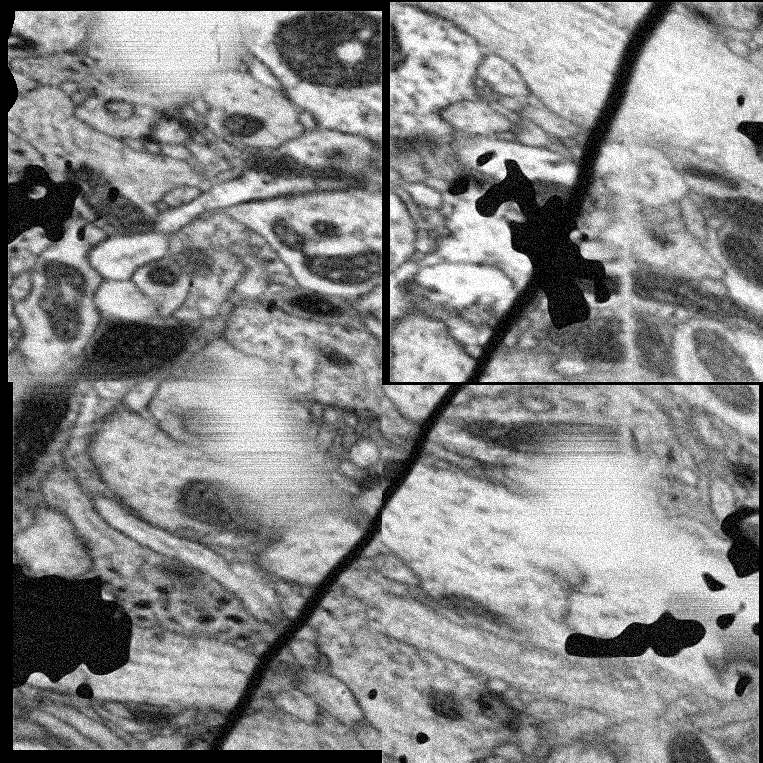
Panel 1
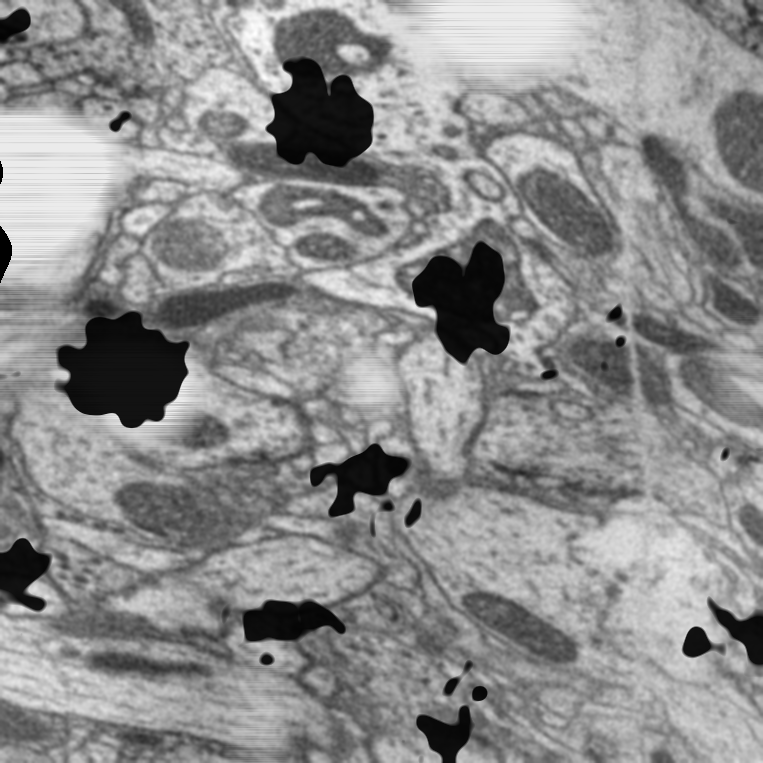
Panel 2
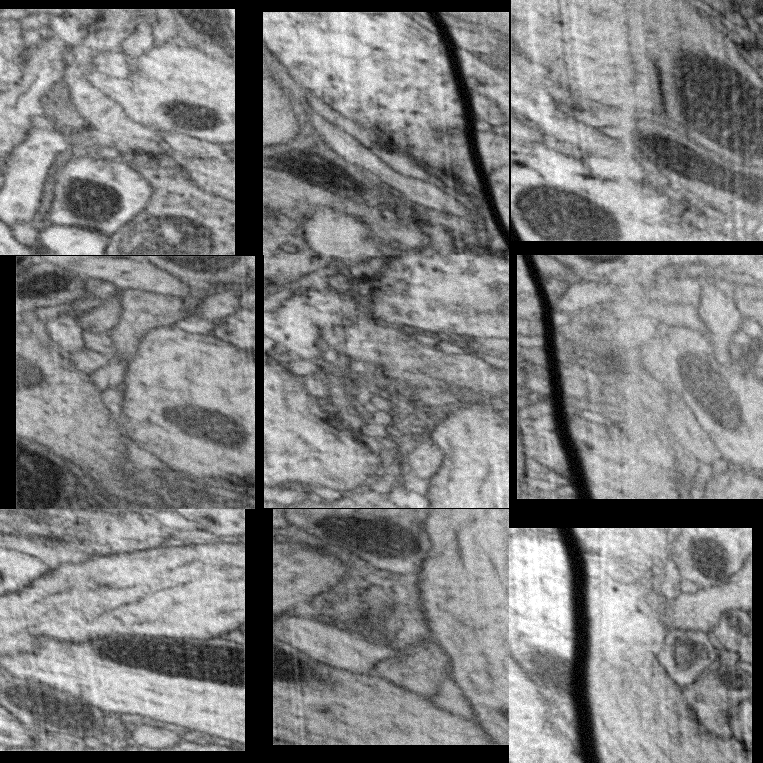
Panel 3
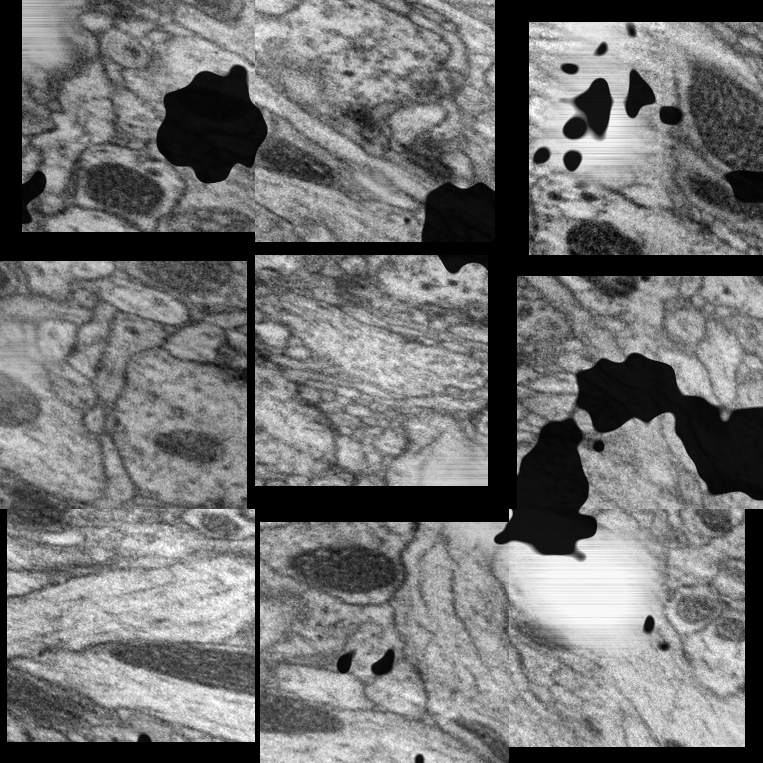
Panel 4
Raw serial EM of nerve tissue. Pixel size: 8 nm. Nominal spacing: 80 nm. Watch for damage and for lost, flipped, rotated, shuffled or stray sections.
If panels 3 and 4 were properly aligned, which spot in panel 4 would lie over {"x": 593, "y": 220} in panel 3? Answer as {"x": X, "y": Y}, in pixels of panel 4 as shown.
{"x": 626, "y": 249}

